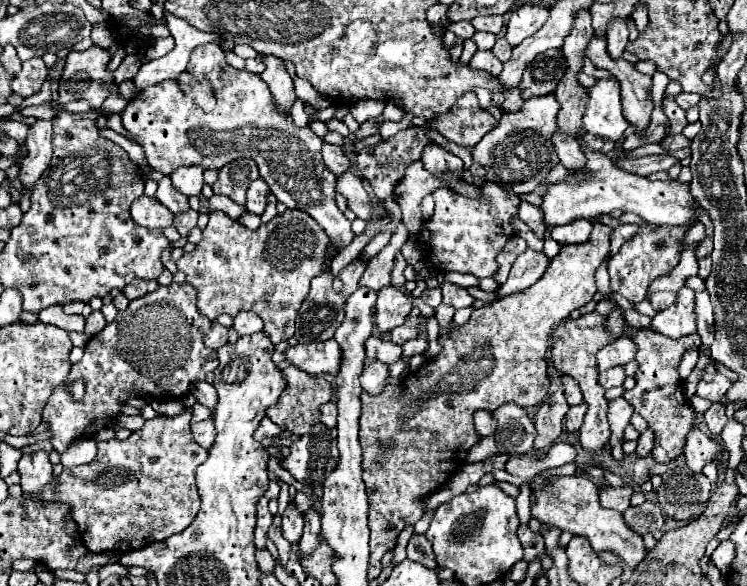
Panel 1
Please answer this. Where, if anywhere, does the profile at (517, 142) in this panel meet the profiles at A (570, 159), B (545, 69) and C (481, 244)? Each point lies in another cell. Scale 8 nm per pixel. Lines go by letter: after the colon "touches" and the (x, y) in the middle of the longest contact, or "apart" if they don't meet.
A: touches (554, 147)
B: touches (539, 96)
C: touches (503, 186)

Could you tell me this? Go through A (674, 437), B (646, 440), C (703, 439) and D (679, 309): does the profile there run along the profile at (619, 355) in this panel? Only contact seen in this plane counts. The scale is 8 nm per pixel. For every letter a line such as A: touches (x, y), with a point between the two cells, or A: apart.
A: touches (636, 346)
B: apart
C: apart
D: apart

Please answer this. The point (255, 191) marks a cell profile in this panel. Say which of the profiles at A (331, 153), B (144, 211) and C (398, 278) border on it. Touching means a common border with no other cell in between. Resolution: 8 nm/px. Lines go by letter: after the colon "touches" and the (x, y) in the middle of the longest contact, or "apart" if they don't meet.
A: apart
B: apart
C: apart

